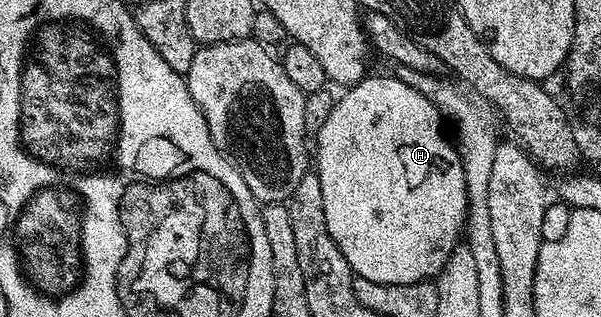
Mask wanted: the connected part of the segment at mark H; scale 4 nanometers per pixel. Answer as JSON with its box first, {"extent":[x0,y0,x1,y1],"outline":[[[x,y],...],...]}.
{"extent":[314,74,470,284],"outline":[[[369,74],[363,80],[351,85],[345,92],[348,93],[337,99],[334,110],[330,110],[330,118],[326,118],[322,130],[314,137],[314,171],[322,182],[322,206],[326,214],[326,230],[330,238],[334,238],[338,250],[342,250],[342,258],[346,258],[346,262],[352,267],[355,275],[370,278],[370,282],[386,282],[387,284],[409,284],[419,280],[432,280],[439,276],[450,254],[457,244],[461,243],[462,233],[465,231],[466,221],[470,216],[466,174],[460,155],[456,153],[455,143],[449,137],[448,140],[444,137],[446,124],[440,115],[440,110],[434,102],[430,102],[430,98],[422,98],[418,90],[406,86],[406,82],[402,82],[395,74],[388,74],[388,76]]]}

